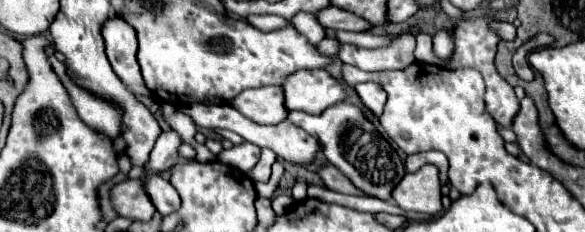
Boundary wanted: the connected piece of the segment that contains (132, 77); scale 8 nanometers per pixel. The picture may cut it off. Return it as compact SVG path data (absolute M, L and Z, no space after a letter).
M114 16L104 24L102 36L106 42L106 54L108 54L110 66L116 72L116 76L126 84L126 88L132 94L152 98L140 74L140 66L136 62L138 42L136 42L136 32L132 30L132 26L128 26L122 18Z

